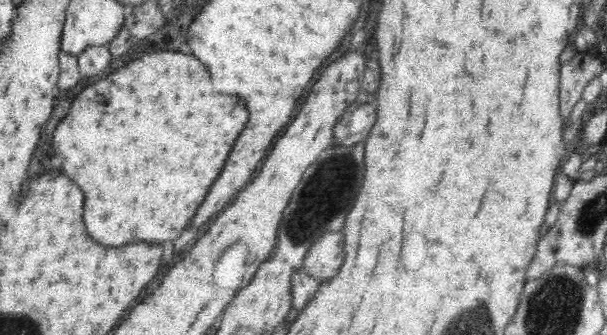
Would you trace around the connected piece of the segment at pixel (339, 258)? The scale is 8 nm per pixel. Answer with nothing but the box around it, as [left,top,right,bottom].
[304,232,345,282]

